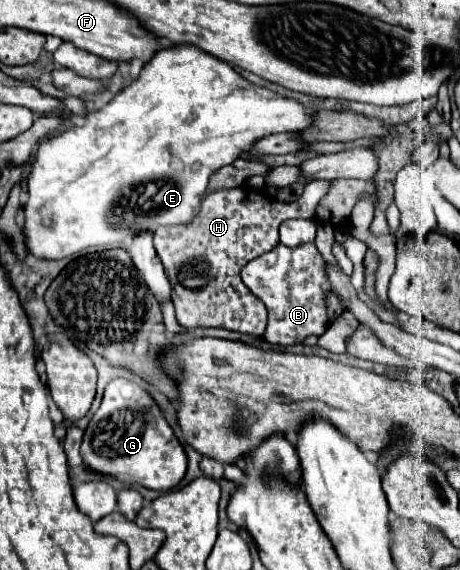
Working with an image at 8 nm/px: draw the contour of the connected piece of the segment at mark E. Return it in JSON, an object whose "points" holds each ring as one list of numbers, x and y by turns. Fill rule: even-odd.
{"points":[[175,45,175,47,167,47,157,51,149,63,143,65,139,77,127,85,125,89,121,89,121,93,117,93,103,109,89,113,81,123,73,125,71,129,63,131,61,135,49,137,45,139,39,149,37,149,37,157,31,163,31,173,29,173,29,199,23,205,25,211,25,245,27,249,43,259,67,259,69,261,82,257,89,253,100,253,115,248,126,248,127,240,133,237,139,229,147,231,155,231,159,225,177,225,177,223,189,223,199,209,201,203,201,195,205,193,209,175,213,171,217,171,223,165,233,163,243,151,251,149,251,145,271,133,289,133,289,131,299,131,305,129,311,123,311,111,307,111,303,105,299,105,295,99,287,99,281,97,265,87,253,85,249,81,245,81,229,63,219,61,217,57,209,57,209,53,203,53,203,49,197,49,195,45]]}

